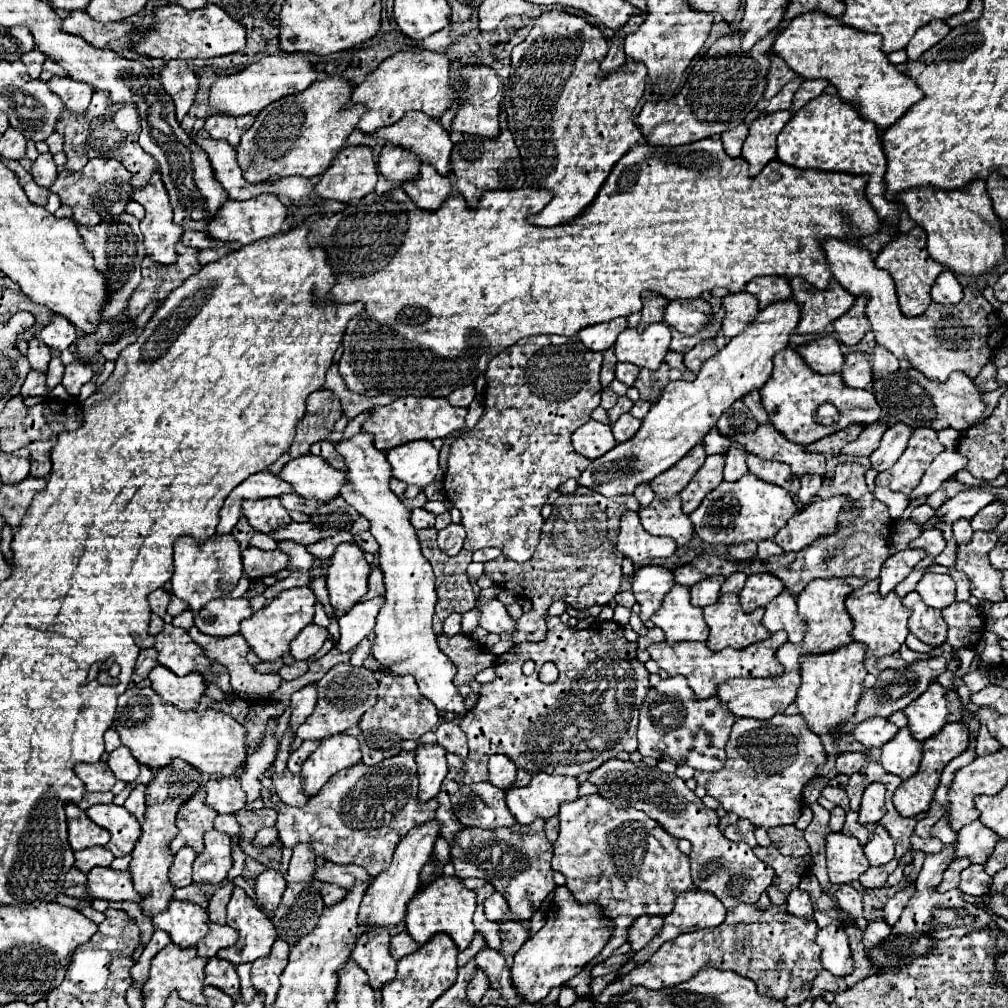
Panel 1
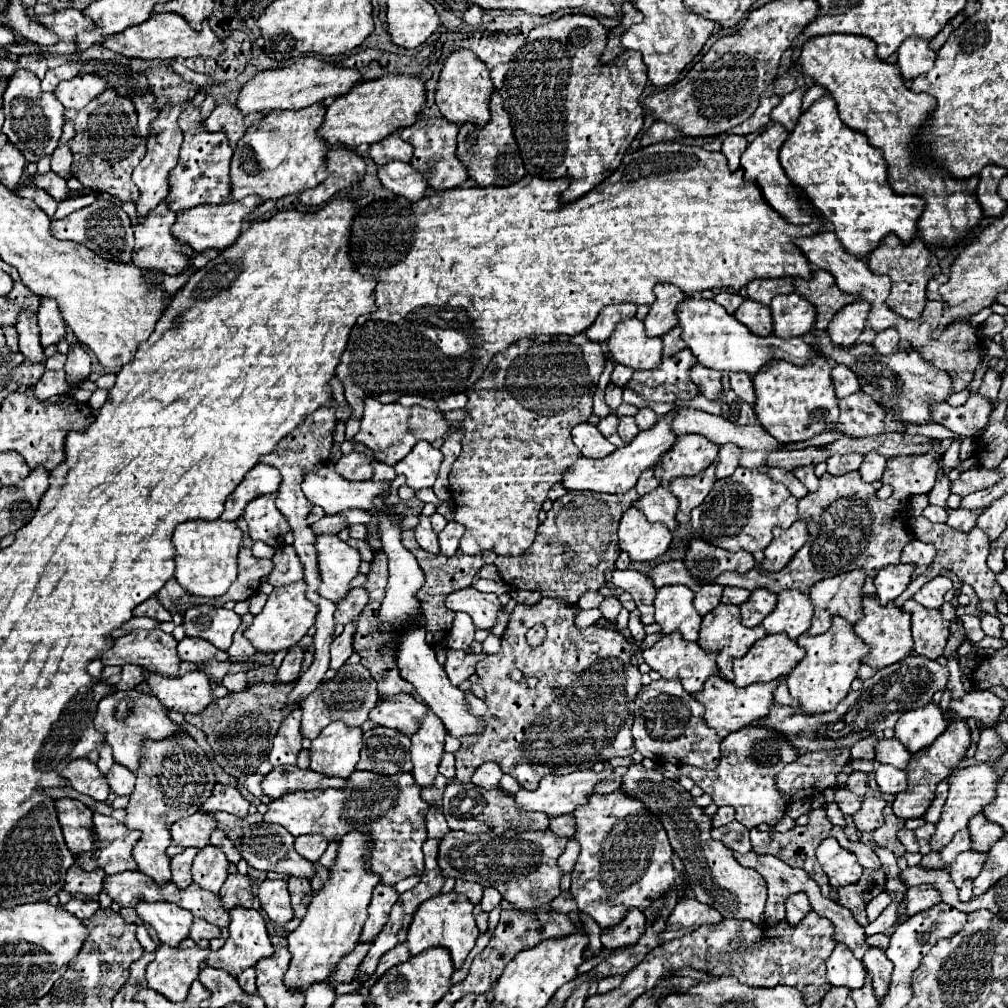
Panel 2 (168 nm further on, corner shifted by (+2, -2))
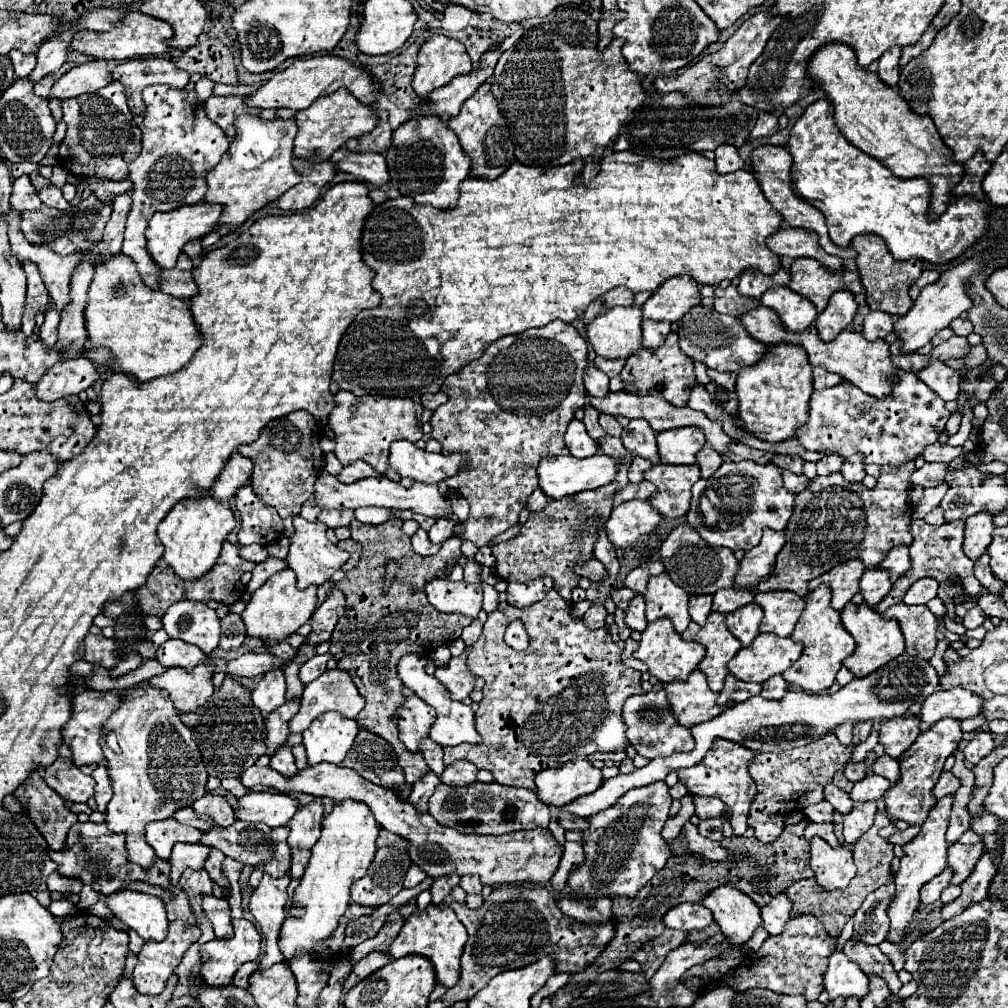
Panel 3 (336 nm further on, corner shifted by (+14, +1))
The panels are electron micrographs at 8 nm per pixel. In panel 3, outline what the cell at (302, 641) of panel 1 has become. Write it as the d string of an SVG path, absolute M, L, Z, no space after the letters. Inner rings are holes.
M272 668L262 676L258 686L252 690L252 702L254 706L260 708L260 712L266 718L274 708L278 708L286 700L284 692L286 692L284 672L282 668Z

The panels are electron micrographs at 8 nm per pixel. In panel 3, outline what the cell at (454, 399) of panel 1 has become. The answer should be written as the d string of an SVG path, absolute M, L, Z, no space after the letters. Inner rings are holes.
M438 392L438 394L426 394L422 396L422 406L424 408L430 408L430 410L436 410L440 404L444 404L448 400L448 396L444 392Z

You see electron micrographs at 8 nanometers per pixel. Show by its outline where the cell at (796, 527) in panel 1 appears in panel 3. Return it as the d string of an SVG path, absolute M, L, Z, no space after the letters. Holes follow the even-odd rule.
M766 528L760 544L746 552L746 556L740 562L740 570L734 578L736 588L752 588L766 576L770 576L774 568L776 554L782 550L782 544L786 542L784 532L774 532Z

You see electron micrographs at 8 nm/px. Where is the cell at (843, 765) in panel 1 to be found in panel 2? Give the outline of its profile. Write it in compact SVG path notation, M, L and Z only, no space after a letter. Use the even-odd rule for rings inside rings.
M870 735L870 737L866 737L866 739L862 739L862 741L858 741L852 749L850 749L850 753L852 753L852 759L874 759L874 749L876 749L876 745L878 745L878 737L876 735Z

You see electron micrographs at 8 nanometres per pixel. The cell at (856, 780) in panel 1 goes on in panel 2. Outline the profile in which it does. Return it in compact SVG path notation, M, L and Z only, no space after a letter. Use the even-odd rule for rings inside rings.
M854 771L854 773L848 777L846 787L848 787L852 793L864 797L864 795L866 795L866 789L868 789L868 775Z

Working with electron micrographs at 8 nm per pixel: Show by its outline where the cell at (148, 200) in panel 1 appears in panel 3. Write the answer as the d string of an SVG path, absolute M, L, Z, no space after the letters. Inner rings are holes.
M180 254L178 262L170 270L160 270L160 290L176 296L176 298L190 298L196 294L196 284L192 278L192 260L186 254Z

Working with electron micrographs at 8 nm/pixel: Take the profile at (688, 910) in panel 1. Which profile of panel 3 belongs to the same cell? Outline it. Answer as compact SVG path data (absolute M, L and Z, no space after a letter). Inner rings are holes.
M678 904L674 908L670 908L666 912L666 916L662 918L666 928L674 928L674 930L698 930L698 928L706 928L712 922L710 910L704 908L702 904Z

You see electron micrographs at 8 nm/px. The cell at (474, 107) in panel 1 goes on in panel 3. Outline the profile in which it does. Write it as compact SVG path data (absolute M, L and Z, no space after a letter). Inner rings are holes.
M432 36L418 54L418 70L414 74L414 92L426 100L432 90L446 86L454 76L472 70L472 60L464 48L454 38Z

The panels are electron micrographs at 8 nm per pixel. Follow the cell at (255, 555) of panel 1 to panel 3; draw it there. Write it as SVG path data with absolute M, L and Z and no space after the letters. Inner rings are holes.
M224 542L222 544L222 552L220 552L220 558L216 560L214 568L202 578L202 580L180 580L172 568L160 560L154 568L154 572L150 574L148 582L138 588L134 592L136 596L136 602L140 606L140 610L144 614L154 614L154 616L164 616L164 612L174 604L174 602L180 602L180 600L200 600L200 602L210 602L210 600L218 600L222 604L234 604L236 600L242 598L242 594L246 592L246 586L242 584L242 574L244 572L250 572L256 564L250 562L250 560L244 560L240 554L238 554L238 546L236 544L230 544L230 542Z

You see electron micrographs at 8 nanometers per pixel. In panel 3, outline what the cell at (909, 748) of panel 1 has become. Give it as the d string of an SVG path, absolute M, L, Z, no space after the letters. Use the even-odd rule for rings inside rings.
M868 774L866 778L858 780L850 792L850 798L856 802L866 802L866 800L878 800L884 796L884 792L890 788L892 784L878 774Z

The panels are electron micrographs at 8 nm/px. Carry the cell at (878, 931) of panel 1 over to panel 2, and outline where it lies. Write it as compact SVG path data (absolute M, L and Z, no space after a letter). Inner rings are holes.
M870 947L862 959L864 967L872 975L872 987L876 999L884 999L890 987L890 977L892 977L892 963L886 959L884 951Z

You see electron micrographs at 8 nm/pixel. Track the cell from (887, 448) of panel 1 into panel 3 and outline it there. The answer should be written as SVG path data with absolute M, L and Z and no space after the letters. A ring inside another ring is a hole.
M850 456L850 458L846 458L840 472L842 472L842 476L844 476L848 482L862 482L864 476L866 476L862 456Z

